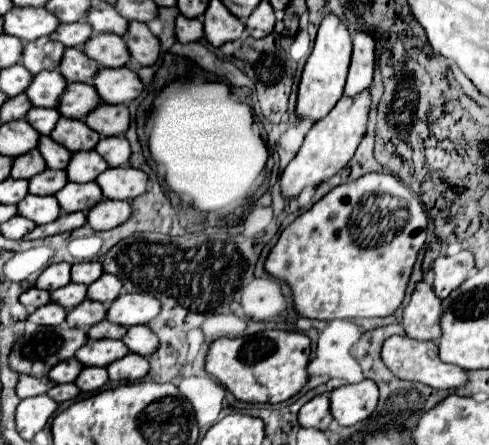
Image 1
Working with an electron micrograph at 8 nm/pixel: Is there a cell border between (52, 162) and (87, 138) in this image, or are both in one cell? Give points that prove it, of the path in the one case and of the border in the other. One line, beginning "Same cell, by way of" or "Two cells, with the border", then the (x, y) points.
Two cells, with the border (50, 136), (53, 140), (55, 140), (56, 143), (62, 144), (65, 148), (68, 148), (69, 150), (71, 150), (71, 152), (74, 153)

